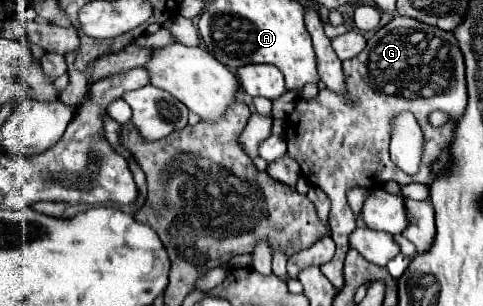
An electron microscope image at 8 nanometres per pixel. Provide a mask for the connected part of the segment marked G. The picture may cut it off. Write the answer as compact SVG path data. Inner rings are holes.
M397 16L393 18L387 26L383 26L381 30L377 30L369 40L367 46L363 48L363 52L359 52L355 58L343 62L343 72L345 72L345 84L347 86L347 96L338 95L331 90L321 90L315 98L299 98L295 112L299 116L295 128L287 128L285 130L285 142L287 142L287 156L293 158L301 170L303 176L317 188L321 188L329 200L331 200L331 214L329 214L329 226L331 226L331 238L337 244L337 252L333 256L333 260L329 264L321 266L321 272L329 278L329 282L341 290L345 286L345 278L343 278L343 260L345 254L349 250L349 234L355 230L355 214L351 212L347 200L345 200L345 192L353 186L363 186L363 188L373 188L377 186L377 176L381 174L383 168L383 182L387 180L395 180L401 186L411 184L411 182L421 182L421 184L429 184L431 182L431 164L437 160L437 156L441 154L443 146L449 144L453 140L453 132L451 126L445 128L431 128L431 124L427 122L429 112L433 110L445 110L451 116L461 116L465 106L467 106L467 88L465 88L465 66L463 66L463 56L461 50L457 46L457 40L453 36L453 32L445 32L439 30L435 26L417 22L413 18L405 18L405 16ZM409 110L417 116L417 122L423 130L425 136L425 152L423 152L423 162L421 162L421 170L415 176L407 176L405 172L401 172L391 160L389 160L389 120L403 112Z

